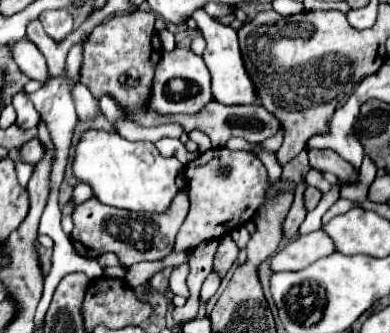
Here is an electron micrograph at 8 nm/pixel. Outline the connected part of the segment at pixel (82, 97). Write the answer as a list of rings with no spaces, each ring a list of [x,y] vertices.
[[[77,84],[73,88],[73,98],[81,122],[93,122],[99,116],[99,102],[91,96],[91,92],[83,84]]]

